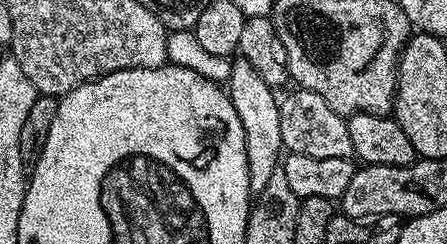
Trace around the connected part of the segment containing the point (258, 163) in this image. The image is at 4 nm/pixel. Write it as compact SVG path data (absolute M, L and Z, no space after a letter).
M238 56L232 61L231 75L226 89L246 134L247 166L250 168L250 186L253 195L260 194L267 181L276 173L283 153L280 105L275 91L254 71L254 66Z

